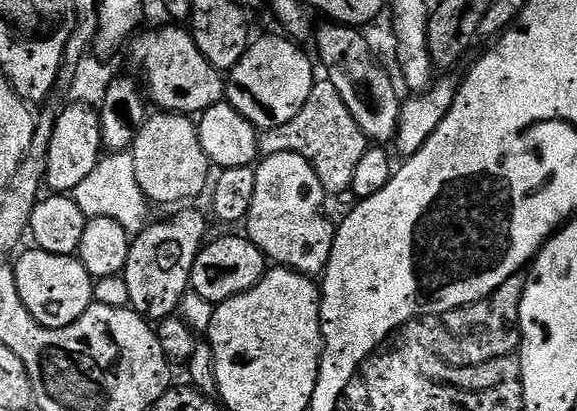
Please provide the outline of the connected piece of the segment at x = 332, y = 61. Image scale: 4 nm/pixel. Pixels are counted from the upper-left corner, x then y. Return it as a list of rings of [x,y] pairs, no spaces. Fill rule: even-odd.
[[[332,20],[322,23],[315,30],[315,47],[317,46],[318,54],[316,57],[319,62],[321,57],[321,62],[325,65],[324,77],[335,84],[336,91],[342,96],[348,111],[370,143],[392,143],[397,136],[403,101],[402,95],[397,95],[397,86],[393,83],[392,76],[377,63],[377,58],[360,29],[342,26]]]

